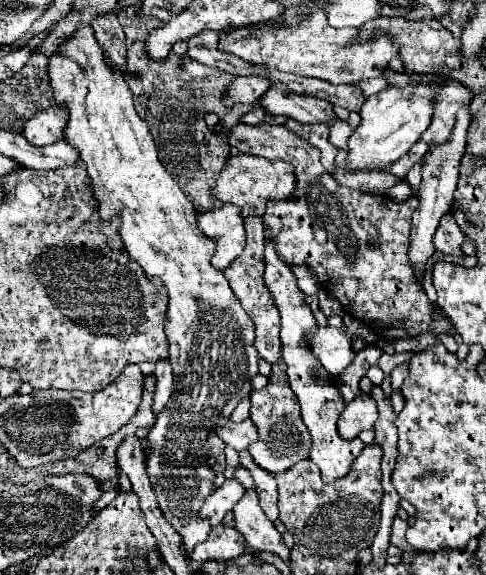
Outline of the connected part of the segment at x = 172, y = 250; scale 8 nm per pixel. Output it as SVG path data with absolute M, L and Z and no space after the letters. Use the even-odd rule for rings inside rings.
M90 25L76 29L72 37L68 37L50 57L48 77L56 105L68 109L70 121L66 125L66 141L78 147L78 155L88 167L88 175L94 183L94 193L100 201L100 217L104 221L112 221L114 213L120 213L122 223L118 235L124 243L124 249L144 269L146 277L162 279L170 297L166 313L166 335L170 341L170 365L174 369L174 393L170 403L156 417L156 425L148 435L148 441L152 441L156 449L148 455L148 475L152 479L152 489L156 491L158 505L166 521L182 535L186 555L190 555L194 545L202 543L210 533L208 519L198 519L198 509L214 491L214 471L210 471L206 465L208 431L212 425L220 425L224 417L234 411L240 399L250 395L250 379L258 373L254 323L242 309L222 271L210 265L210 257L216 245L212 239L202 235L196 223L192 201L162 167L148 125L134 109L130 87L126 85L122 73L106 63L104 51L96 43L94 29ZM234 381L240 381L238 389L234 389Z

